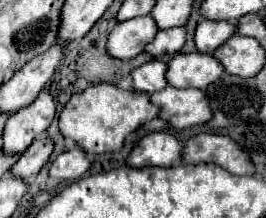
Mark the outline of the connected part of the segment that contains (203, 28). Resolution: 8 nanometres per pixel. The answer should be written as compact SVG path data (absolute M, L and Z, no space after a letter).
M199 20L197 28L195 28L195 48L197 48L197 52L211 54L233 34L235 34L235 24Z

